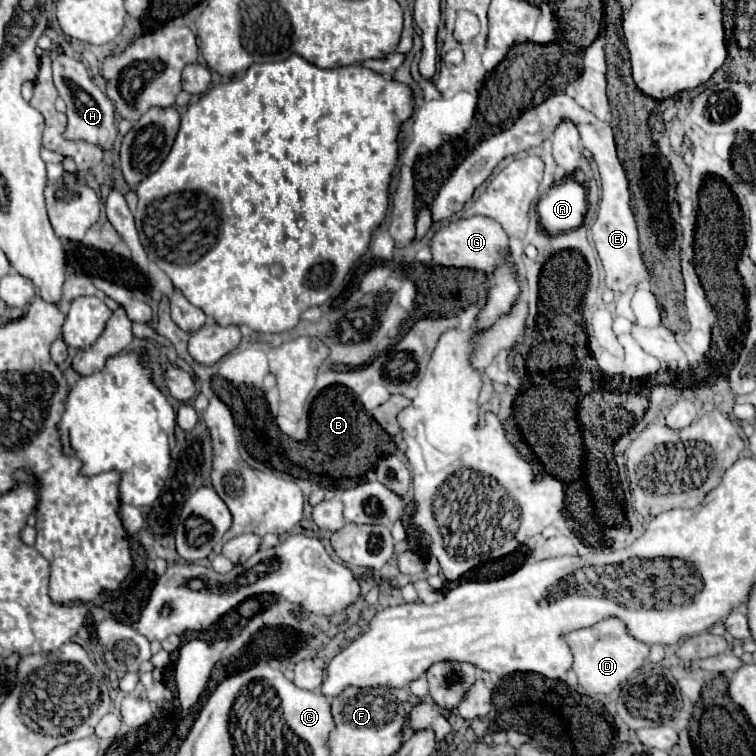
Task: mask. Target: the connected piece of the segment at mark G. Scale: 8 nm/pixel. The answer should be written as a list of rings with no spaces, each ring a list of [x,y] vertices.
[[[472,216],[472,218],[460,218],[450,220],[448,224],[440,226],[430,242],[430,250],[434,256],[434,262],[440,266],[452,266],[452,268],[476,268],[490,272],[494,270],[494,262],[502,258],[502,254],[508,254],[508,236],[502,230],[502,226],[486,216]]]

